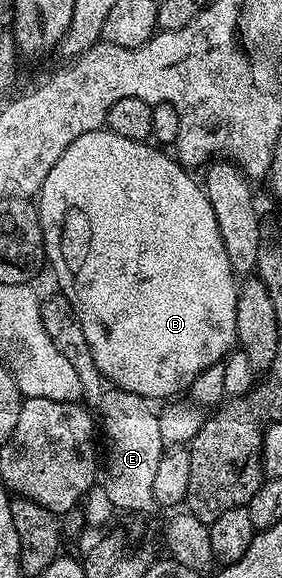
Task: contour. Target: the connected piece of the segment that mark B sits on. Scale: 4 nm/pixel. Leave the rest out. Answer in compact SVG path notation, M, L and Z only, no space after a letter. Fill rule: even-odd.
M97 127L86 135L78 135L66 151L62 151L62 159L50 167L50 175L42 183L38 194L40 210L40 226L44 236L44 255L47 264L52 265L52 273L56 276L55 288L63 293L81 324L82 332L93 352L94 363L104 377L117 389L125 389L134 395L147 399L166 397L172 399L183 391L191 390L196 376L206 371L211 365L219 364L237 344L236 340L236 290L238 277L233 272L230 259L227 257L223 237L219 233L218 219L215 218L214 207L205 193L205 186L191 177L189 170L176 160L175 156L164 153L163 148L148 141L122 139L122 135L114 135L106 127Z

